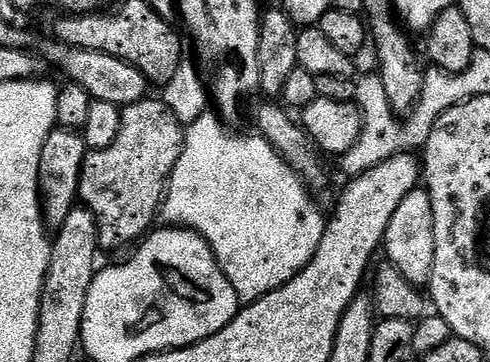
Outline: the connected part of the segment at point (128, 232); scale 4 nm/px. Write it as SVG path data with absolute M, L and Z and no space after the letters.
M147 99L122 109L120 135L116 135L112 147L87 152L80 171L78 196L84 208L92 211L96 219L99 250L133 246L151 232L176 159L180 159L183 136L184 126L164 101Z

